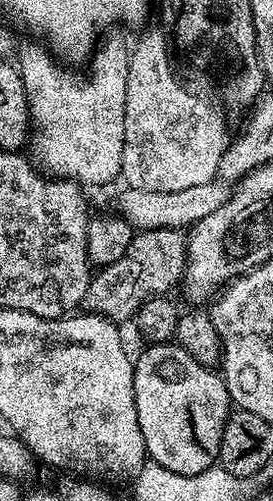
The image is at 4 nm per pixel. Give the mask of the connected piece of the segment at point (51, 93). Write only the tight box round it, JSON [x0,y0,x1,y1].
[16,35,130,187]

